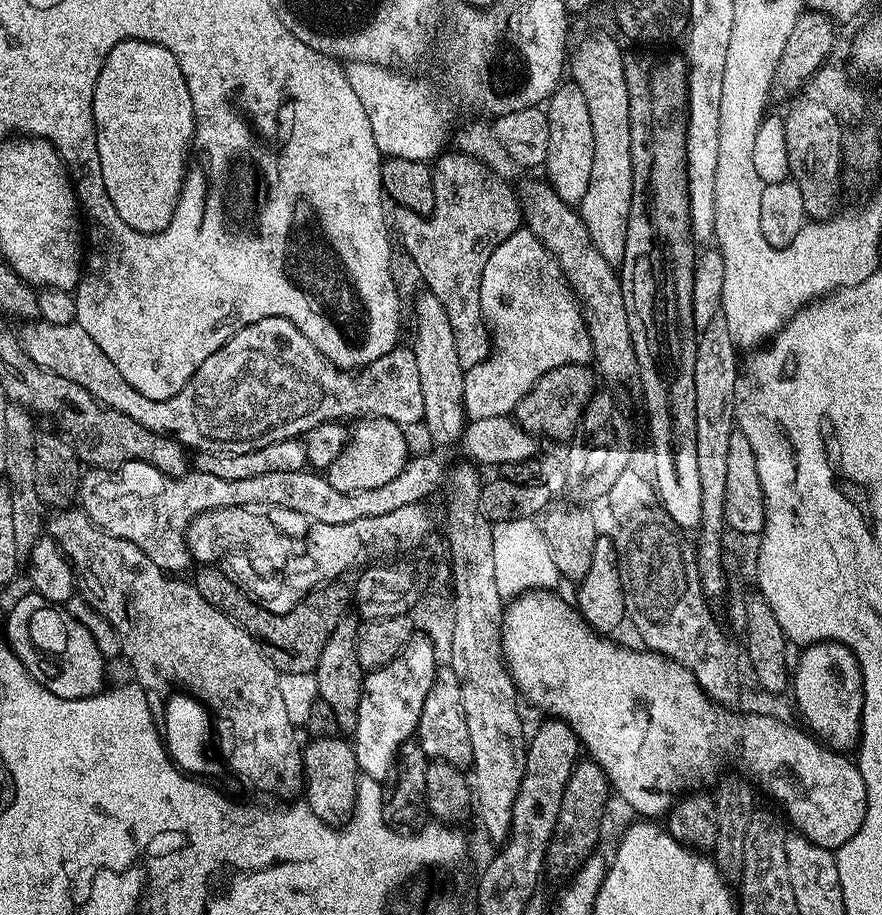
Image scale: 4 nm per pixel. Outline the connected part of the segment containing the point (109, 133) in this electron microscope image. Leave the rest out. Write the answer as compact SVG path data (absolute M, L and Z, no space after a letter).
M128 39L118 43L106 56L95 83L94 114L97 167L106 192L120 218L143 235L153 235L172 221L186 174L190 144L194 142L194 114L190 90L180 60L170 50L148 40Z

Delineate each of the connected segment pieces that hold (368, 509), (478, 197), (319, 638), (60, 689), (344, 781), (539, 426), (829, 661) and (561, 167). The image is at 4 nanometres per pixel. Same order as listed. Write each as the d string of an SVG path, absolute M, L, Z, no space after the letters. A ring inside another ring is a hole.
M416 456L409 459L408 464L398 474L398 478L390 478L386 486L374 486L374 490L358 490L357 492L343 492L334 490L330 486L327 475L316 470L302 472L275 472L274 474L258 474L256 478L242 478L231 480L230 478L218 478L218 474L206 474L189 470L182 476L174 477L162 474L154 466L146 462L126 462L118 468L94 468L85 471L80 478L80 491L78 493L79 507L88 516L92 523L96 524L103 532L122 538L126 542L134 542L154 566L158 566L163 572L169 574L184 574L188 567L193 567L194 561L188 552L186 537L190 522L199 512L205 512L211 508L229 508L238 506L268 506L273 504L276 508L285 508L288 514L300 512L304 517L318 518L318 522L327 524L345 524L354 522L358 518L370 518L378 514L390 514L390 510L402 510L402 506L419 504L427 501L427 496L446 480L446 468L436 456Z
M445 151L435 157L431 165L434 188L434 206L431 215L420 215L408 208L397 207L396 213L391 213L390 224L398 237L398 244L407 252L420 271L420 278L427 291L446 310L446 318L450 318L450 330L454 332L454 346L458 348L458 362L464 369L478 366L492 351L492 337L488 331L488 322L482 314L480 305L480 275L486 270L486 258L494 254L494 250L510 234L514 234L522 224L522 200L507 188L503 179L489 173L471 156L465 156L459 151Z
M200 566L195 569L197 572L194 583L198 594L202 594L202 598L206 598L210 606L222 610L222 614L229 616L236 624L241 624L251 636L259 640L265 656L275 666L277 673L315 673L322 646L326 646L326 638L334 634L334 626L338 626L338 622L346 614L347 608L344 607L347 604L349 607L349 585L347 588L344 582L325 582L299 597L289 612L271 612L270 609L255 604L222 569L220 566Z
M34 591L25 592L20 604L14 605L8 612L8 637L6 637L8 647L22 662L22 666L26 666L30 675L46 690L50 690L50 694L58 694L58 698L70 698L71 700L96 695L105 687L106 659L96 645L90 629L80 623L67 607L52 604Z
M339 735L309 739L303 745L304 775L302 777L302 796L308 808L322 822L339 826L347 821L352 807L356 805L356 749L351 743L340 740Z
M567 364L548 370L519 400L513 415L525 432L535 436L550 436L569 441L579 429L584 411L596 392L595 375L587 365ZM594 377L594 378L593 378Z
M826 640L822 644L809 644L800 653L800 661L794 669L790 680L791 695L796 695L796 704L804 715L803 723L807 731L817 740L828 745L833 750L855 749L860 739L860 715L864 701L864 679L860 673L858 662L852 651L844 644L835 644Z
M561 82L547 97L546 111L550 122L550 150L542 168L548 171L547 183L562 202L578 206L582 198L586 198L590 170L594 170L594 126L590 126L590 106L579 86Z

